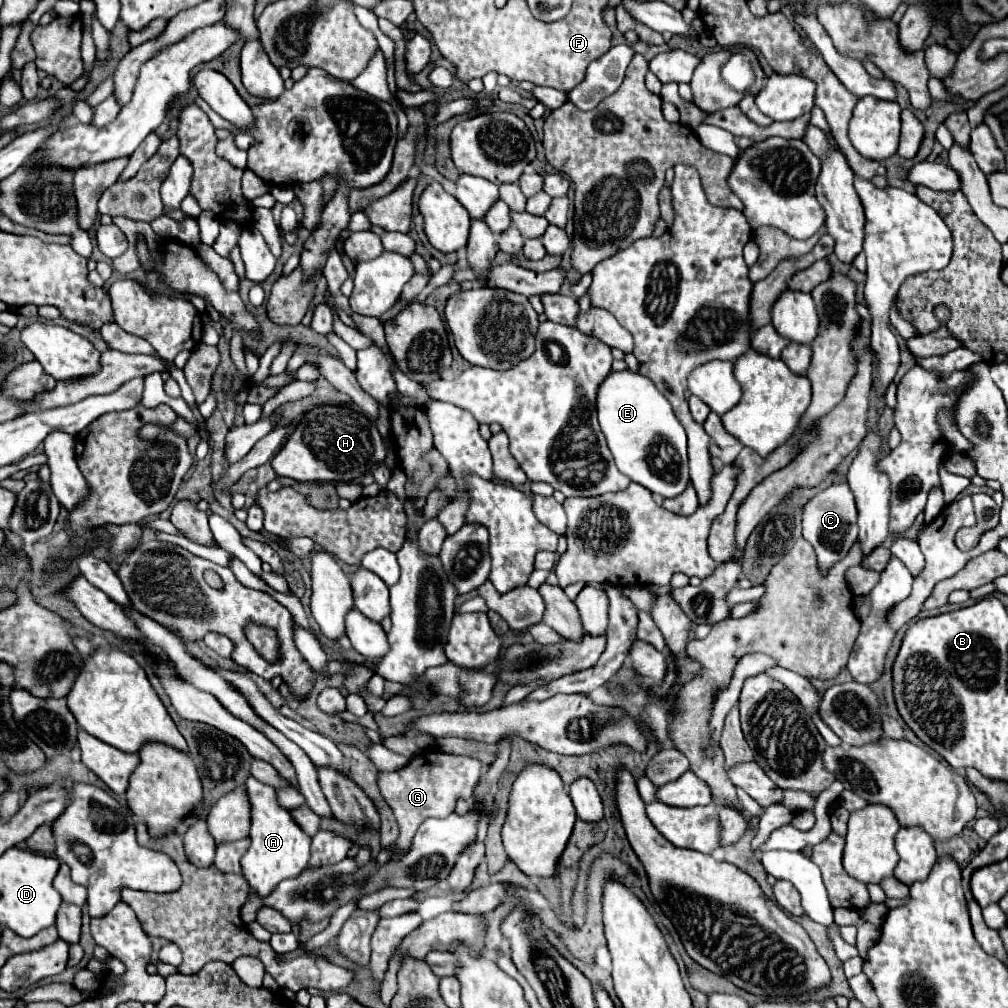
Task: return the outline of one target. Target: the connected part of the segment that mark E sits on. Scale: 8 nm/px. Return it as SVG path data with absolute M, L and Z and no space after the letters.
M612 370L598 386L596 410L600 430L606 436L606 444L614 456L616 468L622 474L664 498L684 492L690 480L686 432L674 416L670 402L654 386L654 382L650 382L650 378L630 370Z

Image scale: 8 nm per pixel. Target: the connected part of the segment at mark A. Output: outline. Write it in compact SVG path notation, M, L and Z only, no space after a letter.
M256 778L246 780L246 792L252 808L252 828L250 828L250 848L242 858L242 872L250 888L260 896L268 896L278 882L298 876L308 866L310 860L310 836L298 828L290 810L278 804L276 790L258 782Z

